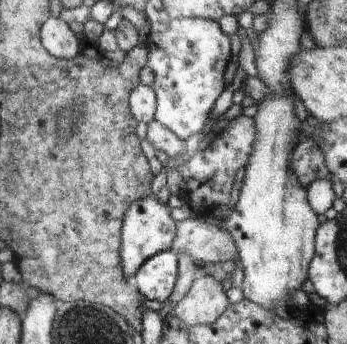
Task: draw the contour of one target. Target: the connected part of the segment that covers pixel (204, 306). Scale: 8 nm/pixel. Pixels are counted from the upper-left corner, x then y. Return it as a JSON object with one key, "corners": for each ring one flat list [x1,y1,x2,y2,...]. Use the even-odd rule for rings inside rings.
{"corners":[[211,277,195,278,189,292,174,306,174,314,187,326,212,325,230,305,222,284]]}

